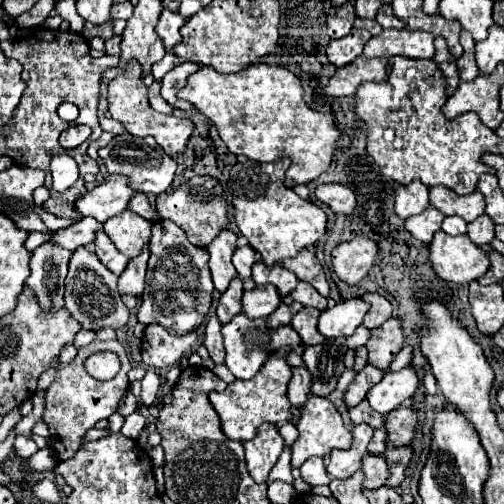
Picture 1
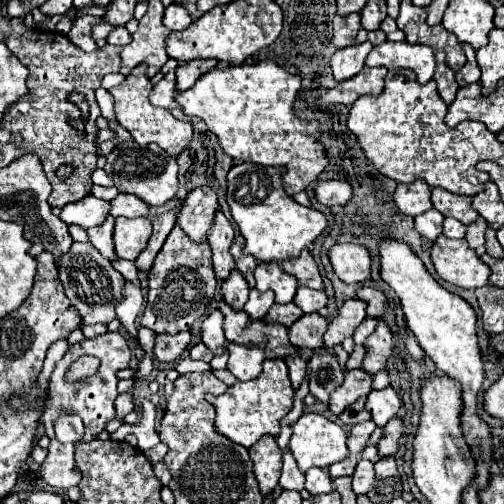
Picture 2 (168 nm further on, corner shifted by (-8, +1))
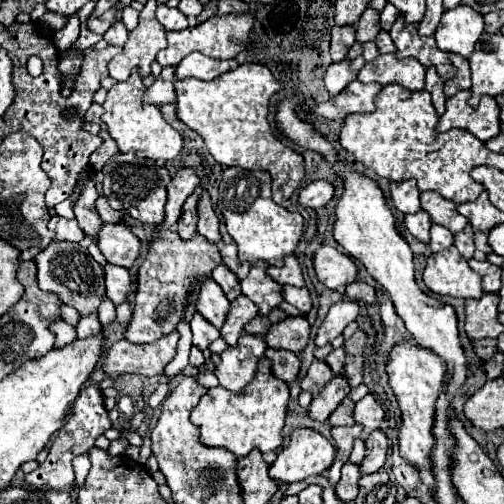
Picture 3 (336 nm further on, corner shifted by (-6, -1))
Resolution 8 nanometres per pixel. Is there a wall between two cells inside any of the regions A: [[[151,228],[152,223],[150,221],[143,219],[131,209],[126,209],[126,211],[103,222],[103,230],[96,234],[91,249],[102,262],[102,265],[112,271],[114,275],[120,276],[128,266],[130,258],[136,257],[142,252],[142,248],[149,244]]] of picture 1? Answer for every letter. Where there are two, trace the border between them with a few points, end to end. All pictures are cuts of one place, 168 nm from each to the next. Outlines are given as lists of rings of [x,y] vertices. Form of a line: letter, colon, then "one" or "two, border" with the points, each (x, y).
A: two, border (103, 230), (111, 242), (129, 258)

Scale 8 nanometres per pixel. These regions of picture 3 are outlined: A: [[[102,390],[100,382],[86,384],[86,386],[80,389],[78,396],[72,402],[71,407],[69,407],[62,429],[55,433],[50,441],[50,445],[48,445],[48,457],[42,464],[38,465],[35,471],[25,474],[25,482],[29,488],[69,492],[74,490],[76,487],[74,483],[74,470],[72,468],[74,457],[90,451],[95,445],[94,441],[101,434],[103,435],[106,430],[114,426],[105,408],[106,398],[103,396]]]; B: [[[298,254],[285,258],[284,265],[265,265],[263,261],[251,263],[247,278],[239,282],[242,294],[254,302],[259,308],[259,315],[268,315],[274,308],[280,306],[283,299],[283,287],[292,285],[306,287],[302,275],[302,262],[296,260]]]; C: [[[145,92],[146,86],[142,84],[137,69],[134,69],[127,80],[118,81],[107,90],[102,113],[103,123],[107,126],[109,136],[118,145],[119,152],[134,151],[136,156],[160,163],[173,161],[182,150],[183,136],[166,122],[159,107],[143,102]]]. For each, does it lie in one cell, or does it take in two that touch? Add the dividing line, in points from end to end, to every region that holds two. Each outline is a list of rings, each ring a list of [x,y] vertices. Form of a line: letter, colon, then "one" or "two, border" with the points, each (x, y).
A: one
B: two, border (267, 265), (266, 273), (275, 281), (284, 285)
C: one

